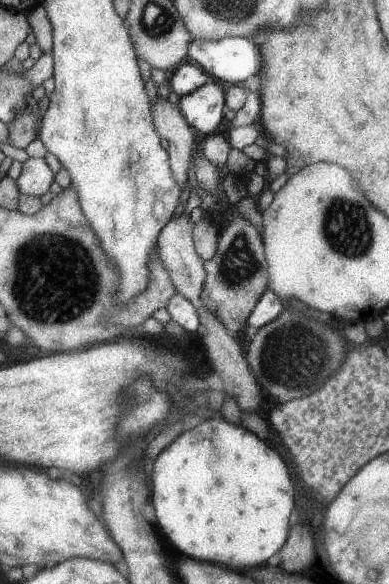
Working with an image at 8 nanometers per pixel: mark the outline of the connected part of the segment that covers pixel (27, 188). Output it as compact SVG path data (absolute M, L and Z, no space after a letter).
M29 157L22 164L21 174L16 179L20 193L35 197L41 197L47 193L55 179L55 174L47 165L45 158Z

